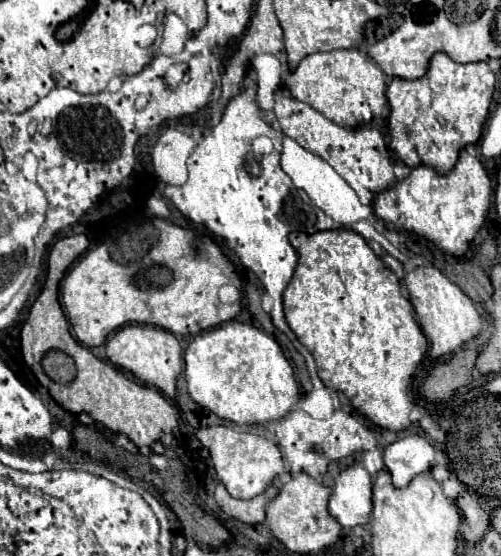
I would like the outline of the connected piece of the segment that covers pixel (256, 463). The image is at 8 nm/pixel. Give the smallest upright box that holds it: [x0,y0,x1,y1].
[197,426,283,500]

